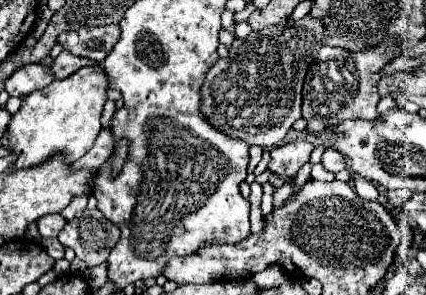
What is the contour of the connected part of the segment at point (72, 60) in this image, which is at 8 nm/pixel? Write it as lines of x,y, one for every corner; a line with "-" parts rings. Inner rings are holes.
62,50
60,56
52,62
50,70
52,70
54,78
62,80
62,78
68,78
70,74
74,74
78,68
82,68
82,66
94,66
94,64
96,64
96,62
90,62
88,58
78,58
78,56

